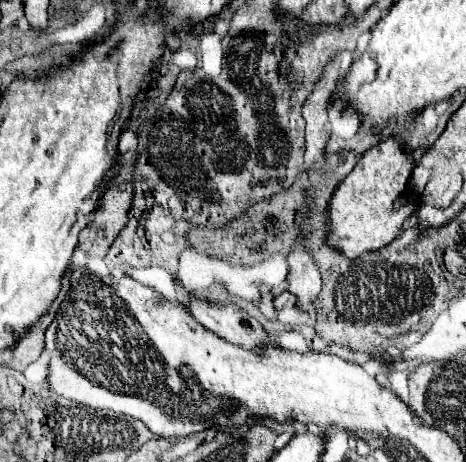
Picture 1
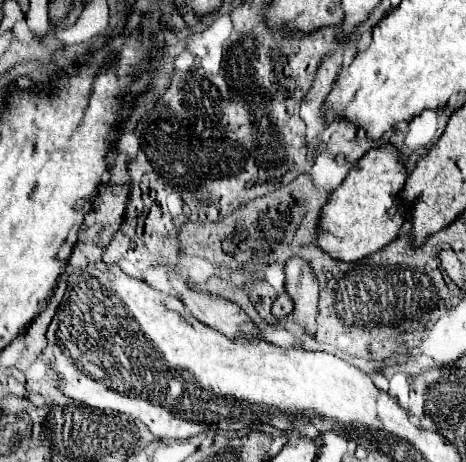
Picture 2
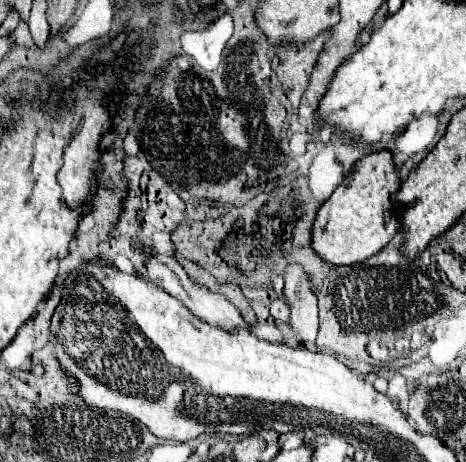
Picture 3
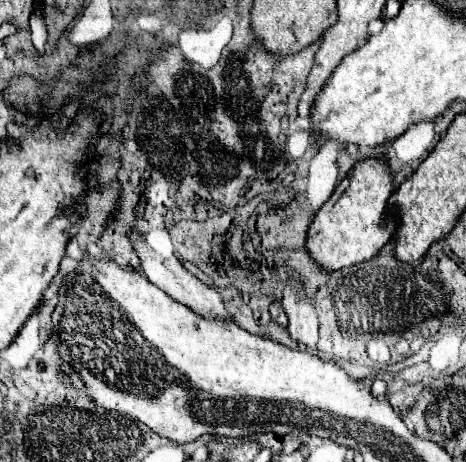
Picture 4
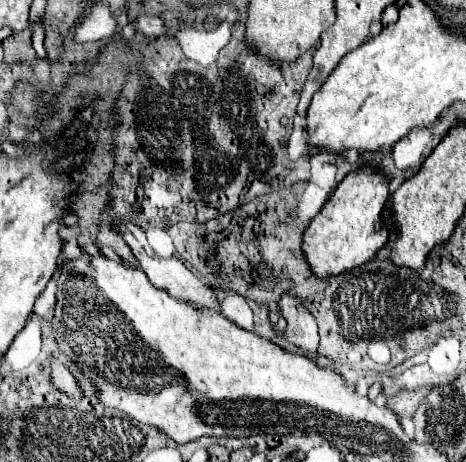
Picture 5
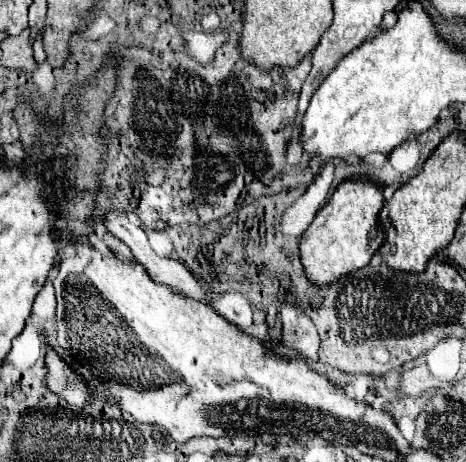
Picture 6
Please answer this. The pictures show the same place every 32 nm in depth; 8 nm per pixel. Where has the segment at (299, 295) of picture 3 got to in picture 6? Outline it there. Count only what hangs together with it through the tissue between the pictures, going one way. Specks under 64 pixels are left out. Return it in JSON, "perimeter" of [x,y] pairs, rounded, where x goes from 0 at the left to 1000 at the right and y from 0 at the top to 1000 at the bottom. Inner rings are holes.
{"perimeter":[[[622,658],[605,662],[601,684],[605,684],[605,745],[639,762],[661,784],[682,784],[687,736],[670,693]]]}

